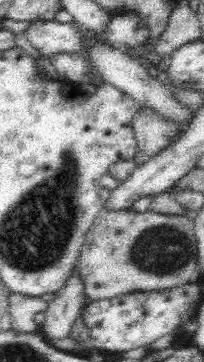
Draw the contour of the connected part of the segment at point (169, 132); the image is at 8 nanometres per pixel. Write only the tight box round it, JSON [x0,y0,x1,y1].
[131,106,184,167]

